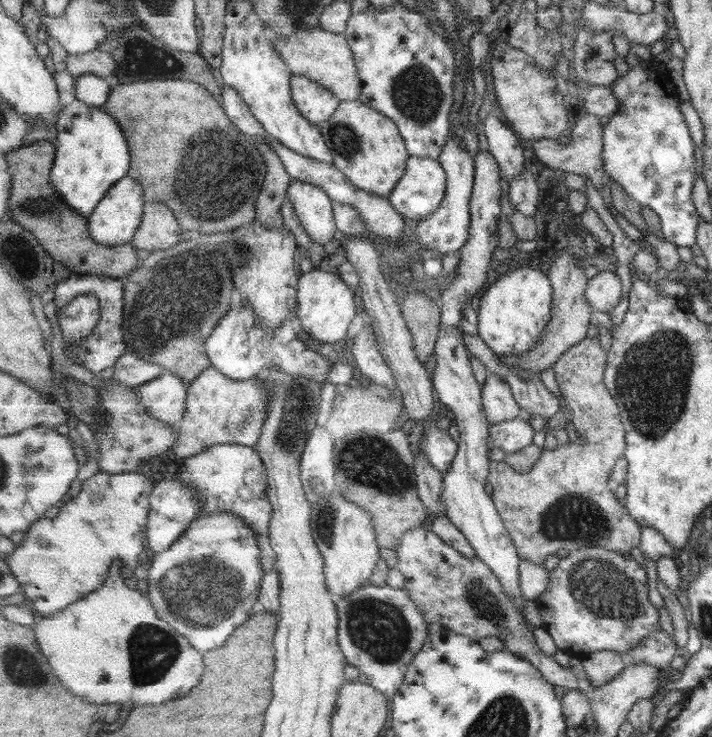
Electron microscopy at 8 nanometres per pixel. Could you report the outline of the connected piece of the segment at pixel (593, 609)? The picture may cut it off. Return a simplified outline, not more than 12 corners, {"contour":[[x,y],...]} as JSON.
{"contour":[[627,555],[559,559],[534,599],[555,647],[627,657],[659,628]]}

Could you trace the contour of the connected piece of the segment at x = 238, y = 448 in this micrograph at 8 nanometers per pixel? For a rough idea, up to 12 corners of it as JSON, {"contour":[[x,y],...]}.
{"contour":[[213,445],[177,474],[199,518],[235,514],[275,570],[267,467],[255,447]]}

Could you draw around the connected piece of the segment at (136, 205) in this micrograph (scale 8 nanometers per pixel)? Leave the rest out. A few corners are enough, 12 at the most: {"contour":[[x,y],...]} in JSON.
{"contour":[[116,182],[88,222],[103,246],[132,244],[146,203],[142,184]]}

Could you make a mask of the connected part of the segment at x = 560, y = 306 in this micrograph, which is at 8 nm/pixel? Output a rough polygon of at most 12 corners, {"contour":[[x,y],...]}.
{"contour":[[565,251],[547,271],[551,320],[536,344],[500,359],[540,374],[585,337],[593,319],[583,266]]}

